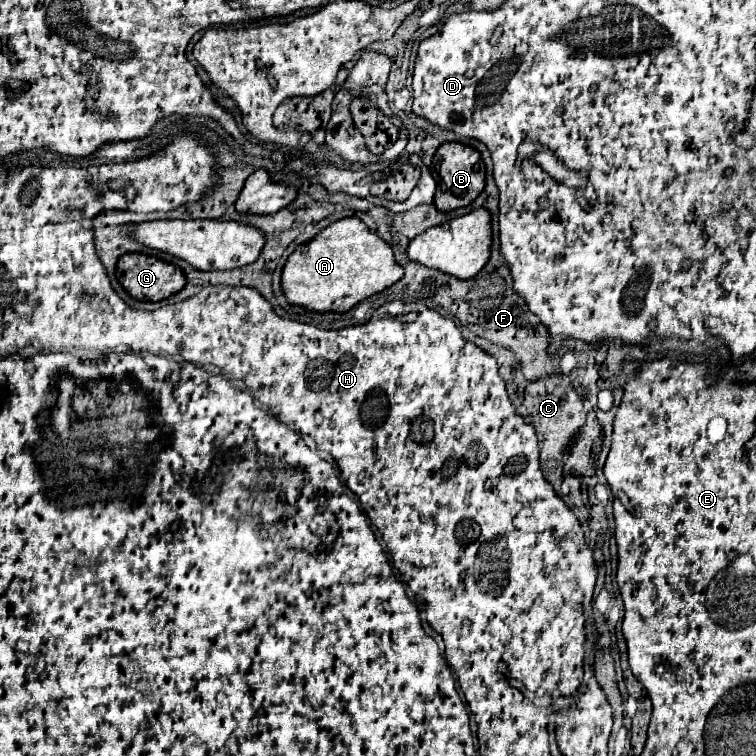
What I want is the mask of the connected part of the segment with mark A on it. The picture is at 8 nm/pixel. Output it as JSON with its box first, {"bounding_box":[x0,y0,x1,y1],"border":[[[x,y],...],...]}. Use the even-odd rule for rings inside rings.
{"bounding_box":[282,218,404,312],"border":[[[342,218],[328,228],[324,228],[320,234],[316,234],[310,242],[300,244],[286,260],[282,268],[282,292],[286,300],[292,306],[302,306],[312,312],[348,312],[358,302],[382,292],[384,288],[392,286],[402,278],[404,270],[394,262],[392,248],[372,234],[368,226],[358,218]]]}

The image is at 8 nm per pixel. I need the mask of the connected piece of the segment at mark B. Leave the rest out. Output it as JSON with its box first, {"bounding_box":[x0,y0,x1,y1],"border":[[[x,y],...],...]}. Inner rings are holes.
{"bounding_box":[430,142,486,212],"border":[[[444,142],[434,154],[434,160],[430,164],[430,172],[438,184],[436,194],[434,194],[434,206],[440,212],[464,208],[484,190],[486,168],[480,158],[480,152],[476,152],[474,148],[464,146],[460,142]]]}

